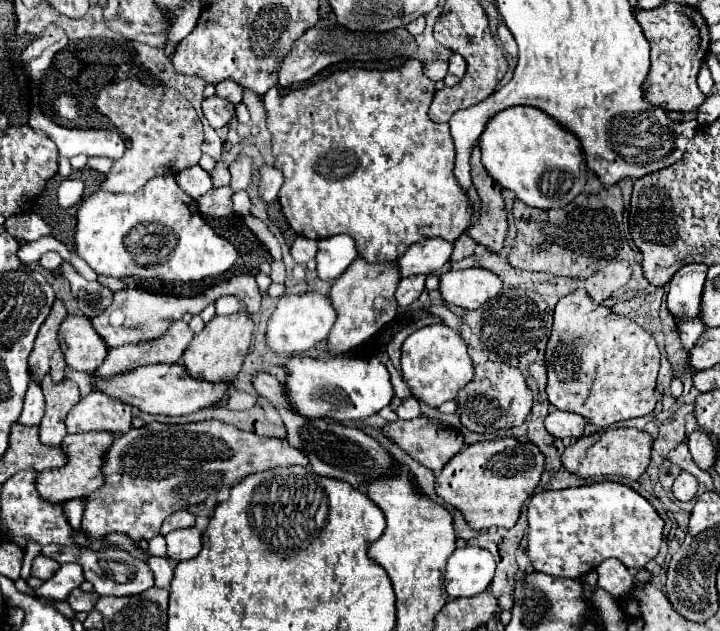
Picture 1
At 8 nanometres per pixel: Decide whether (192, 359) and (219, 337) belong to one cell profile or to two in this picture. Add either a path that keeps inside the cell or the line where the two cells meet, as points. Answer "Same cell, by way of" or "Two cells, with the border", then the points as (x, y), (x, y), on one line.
Same cell, by way of (203, 348)

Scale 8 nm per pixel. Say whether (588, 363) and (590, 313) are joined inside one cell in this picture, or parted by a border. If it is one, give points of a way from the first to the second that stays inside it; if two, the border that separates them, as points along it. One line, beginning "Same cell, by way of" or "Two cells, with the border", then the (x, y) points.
Same cell, by way of (593, 338)

